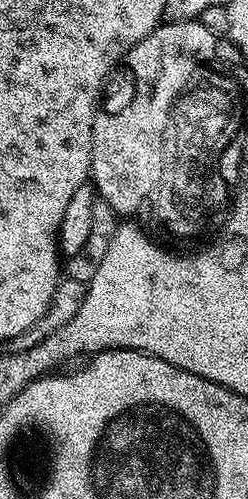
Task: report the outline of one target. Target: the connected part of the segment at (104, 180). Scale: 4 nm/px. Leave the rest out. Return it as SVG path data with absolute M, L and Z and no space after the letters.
M199 20L161 23L126 57L126 65L136 79L136 93L125 108L117 112L101 111L92 127L91 183L99 199L110 202L117 217L132 218L144 203L156 195L165 175L164 134L169 131L169 112L173 97L188 80L188 73L206 54L213 52L218 38L206 30Z

